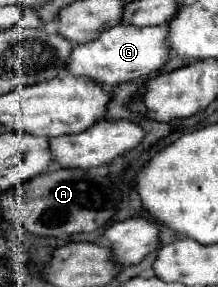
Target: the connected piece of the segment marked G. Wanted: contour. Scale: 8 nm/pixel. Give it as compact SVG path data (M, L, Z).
M118 25L102 31L102 35L90 43L74 45L70 59L66 63L66 73L84 75L88 79L98 79L106 87L116 87L120 83L150 75L158 71L168 61L166 47L166 27L128 27Z

